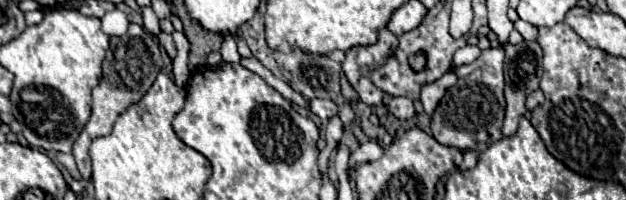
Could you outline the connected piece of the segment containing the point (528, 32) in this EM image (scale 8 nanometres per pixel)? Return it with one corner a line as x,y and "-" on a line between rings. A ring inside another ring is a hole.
516,20
514,22
514,28
524,36
524,40
530,40
530,42
534,42
536,38
538,38
538,28
536,26
532,26
530,22
522,22
522,20

